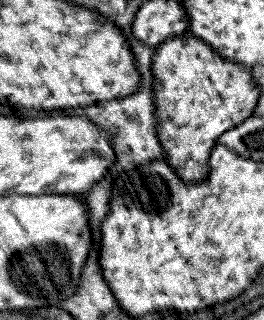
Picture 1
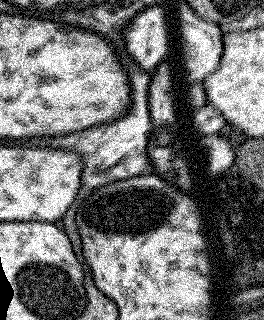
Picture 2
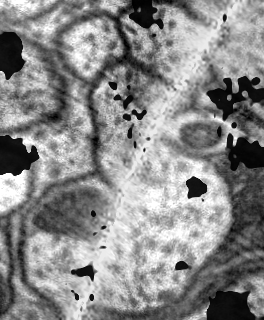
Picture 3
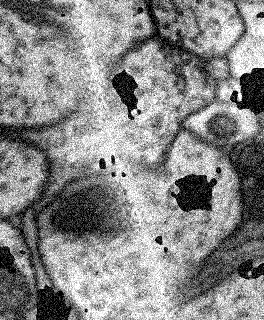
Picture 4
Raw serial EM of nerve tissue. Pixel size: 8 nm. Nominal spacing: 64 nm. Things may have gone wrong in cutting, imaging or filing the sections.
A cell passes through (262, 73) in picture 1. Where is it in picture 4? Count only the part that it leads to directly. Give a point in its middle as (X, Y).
(218, 68)

